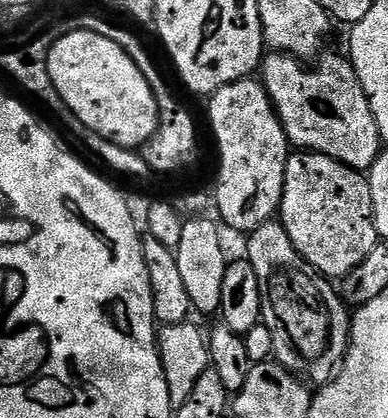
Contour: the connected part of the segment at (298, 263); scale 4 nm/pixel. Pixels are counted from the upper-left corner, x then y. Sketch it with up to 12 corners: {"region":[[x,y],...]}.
{"region":[[281,221],[247,237],[273,361],[325,386],[352,314]]}

